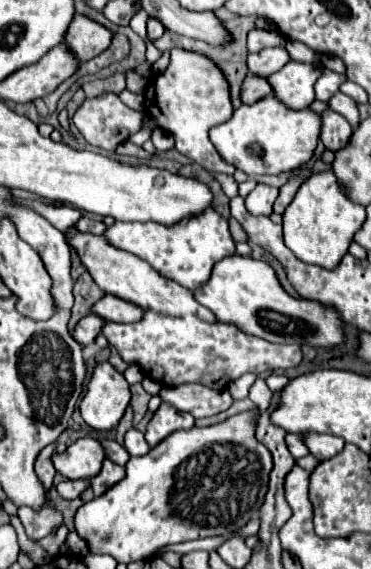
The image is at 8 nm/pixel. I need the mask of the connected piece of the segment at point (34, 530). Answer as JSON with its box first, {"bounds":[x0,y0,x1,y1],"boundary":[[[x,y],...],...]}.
{"bounds":[19,502,63,542],"boundary":[[[47,502],[39,512],[29,510],[25,506],[19,508],[19,520],[25,526],[27,536],[37,542],[37,540],[49,536],[55,526],[61,526],[63,518],[61,518],[61,512],[51,502]]]}

